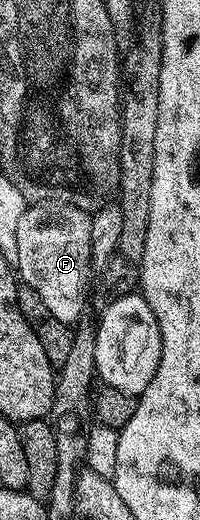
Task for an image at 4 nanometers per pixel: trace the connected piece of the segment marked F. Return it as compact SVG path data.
M67 208L58 210L51 222L41 222L34 212L20 220L16 274L44 300L48 312L56 320L77 323L87 313L86 285L90 282L90 220L89 213Z

